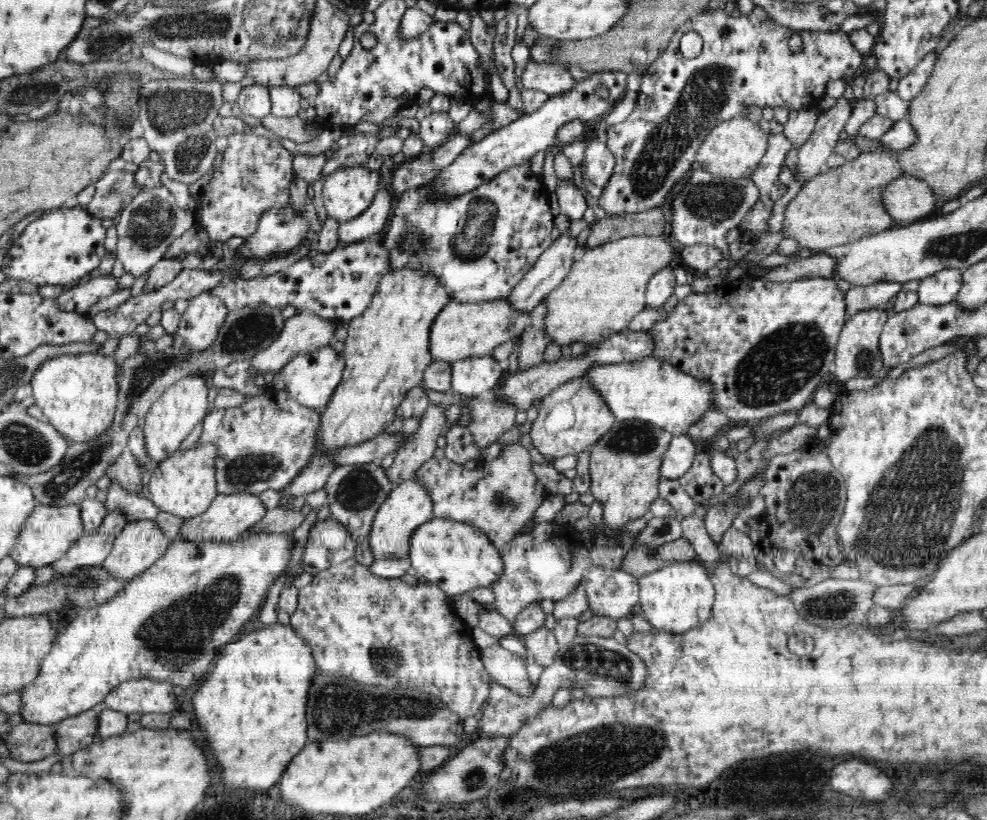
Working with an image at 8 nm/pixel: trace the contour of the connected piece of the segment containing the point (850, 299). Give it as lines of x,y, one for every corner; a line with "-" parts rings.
880,282
871,286
854,286
845,294
848,319
856,314
883,306
900,293
902,283

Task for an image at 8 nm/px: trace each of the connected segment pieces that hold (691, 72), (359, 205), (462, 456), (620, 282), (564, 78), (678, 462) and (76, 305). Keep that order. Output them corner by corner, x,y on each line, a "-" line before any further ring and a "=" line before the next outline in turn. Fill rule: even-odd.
704,9
703,11
698,12
697,17
691,17
684,22
683,26
680,26
677,29
673,34
673,37
669,40
667,47
659,53
656,60
654,60
642,74
642,84
640,86
640,91
637,92
637,104
632,113
621,123
606,128
606,143
610,152
615,156
615,166
614,172
610,177
610,180
608,180
608,184
606,184
606,187
601,190
601,193
598,196
599,205
605,210
606,214
621,215
626,213
641,213
645,210
667,204
672,192
678,188
681,182
689,175
689,172
692,170
692,162
695,160
694,156
697,153
696,149
702,144
702,141
708,136
710,130
712,130
714,126
718,126
718,124
724,122
724,120
740,116
745,106
760,106
762,109
766,106
770,106
770,108
783,106
789,111
795,111
804,107
808,107
808,109
813,109
814,107
820,108
822,107
823,98
826,96
826,85
829,80
846,81
848,78
851,78
858,66
862,64
862,58
863,55
860,54
850,42
849,33
840,30
836,32
794,31
778,24
772,19
757,18
753,13
748,15
740,13
740,16
734,17
720,10
707,12
-
724,28
728,30
726,36
722,33
724,32
-
689,30
698,32
703,38
702,50
695,58
685,58
682,53
680,53
680,47
678,45
683,33
-
795,33
801,36
803,47
794,53
788,48
788,40
790,40
790,37
=
342,167
331,172
322,187
327,216
346,222
361,215
380,190
380,174
367,167
=
458,424
450,426
446,431
445,457
456,464
463,465
468,460
478,460
480,450
474,442
472,433
468,427
460,427
=
626,236
579,252
566,278
546,298
547,338
560,347
576,342
590,346
627,329
632,319
647,308
646,290
653,274
668,266
674,256
665,237
=
528,59
522,71
522,87
535,89
549,95
557,95
576,84
572,73
564,65
558,63
536,63
=
673,435
667,451
664,453
661,465
661,478
679,479
692,466
696,454
696,446
692,437
=
100,275
91,278
88,283
76,285
56,296
56,305
60,311
86,313
101,298
118,292
118,279
112,275

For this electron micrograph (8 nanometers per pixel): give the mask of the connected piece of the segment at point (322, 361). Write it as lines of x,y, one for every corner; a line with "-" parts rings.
324,346
316,351
294,356
289,364
282,367
280,372
285,382
285,389
290,396
301,405
312,409
326,406
336,387
341,383
345,359
342,354
333,350
332,346

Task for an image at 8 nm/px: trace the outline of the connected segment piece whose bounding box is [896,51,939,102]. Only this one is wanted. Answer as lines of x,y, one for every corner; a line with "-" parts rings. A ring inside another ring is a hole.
930,51
904,78
900,78
896,93
902,100
910,102
922,92
931,78
938,57
936,51

